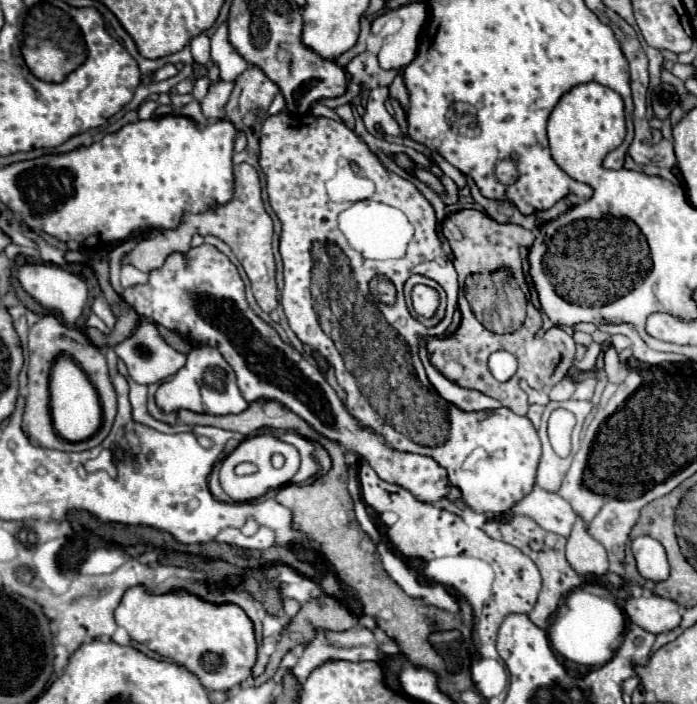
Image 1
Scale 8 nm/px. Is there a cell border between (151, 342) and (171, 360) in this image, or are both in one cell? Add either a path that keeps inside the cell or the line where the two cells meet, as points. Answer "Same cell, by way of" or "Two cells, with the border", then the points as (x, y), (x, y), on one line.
Same cell, by way of (163, 353)

